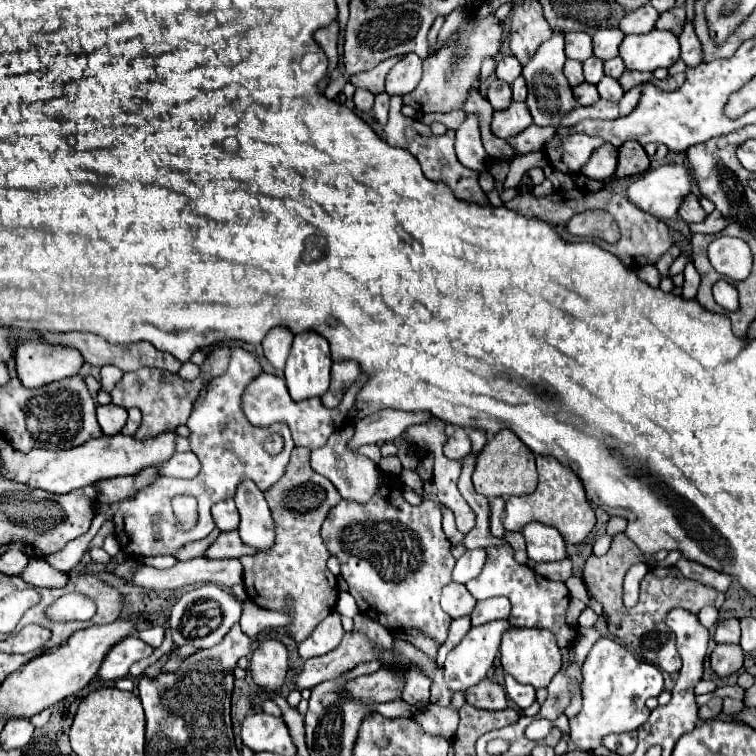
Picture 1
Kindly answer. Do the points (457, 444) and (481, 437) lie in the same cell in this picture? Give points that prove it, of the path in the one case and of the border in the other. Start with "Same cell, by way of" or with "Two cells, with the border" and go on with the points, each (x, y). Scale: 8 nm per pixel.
Two cells, with the border (465, 429), (465, 432), (469, 435), (469, 438), (472, 442), (472, 450), (470, 451), (470, 455)

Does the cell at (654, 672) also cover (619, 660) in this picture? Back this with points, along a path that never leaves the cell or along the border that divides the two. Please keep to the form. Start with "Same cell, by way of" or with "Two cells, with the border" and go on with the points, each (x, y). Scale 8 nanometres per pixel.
Same cell, by way of (651, 672), (630, 679)

